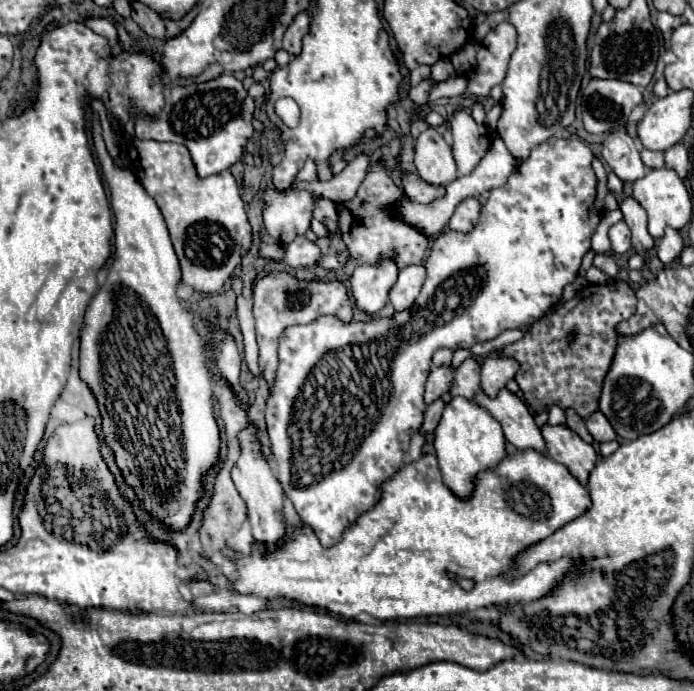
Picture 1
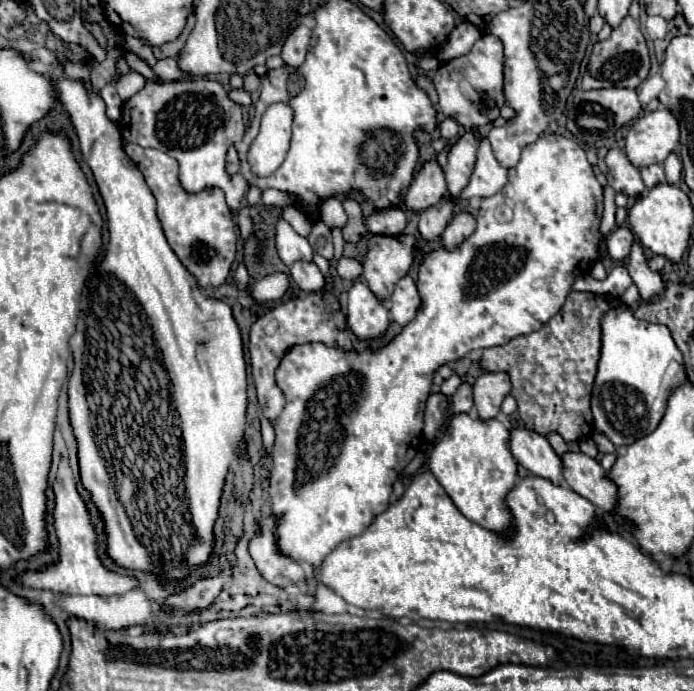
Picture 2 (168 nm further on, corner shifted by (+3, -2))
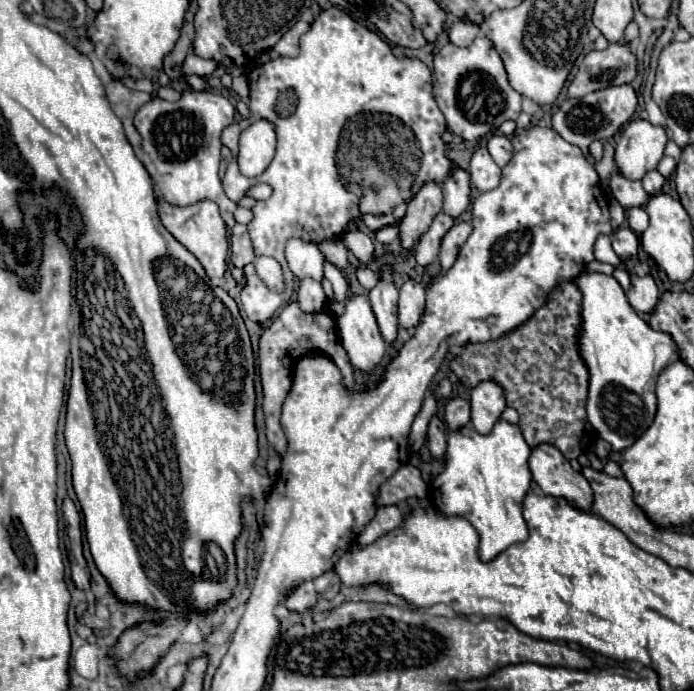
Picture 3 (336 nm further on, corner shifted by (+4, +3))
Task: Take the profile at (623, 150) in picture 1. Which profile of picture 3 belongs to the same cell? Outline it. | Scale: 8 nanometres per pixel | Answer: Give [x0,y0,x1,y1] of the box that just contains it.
[610,171,650,207]

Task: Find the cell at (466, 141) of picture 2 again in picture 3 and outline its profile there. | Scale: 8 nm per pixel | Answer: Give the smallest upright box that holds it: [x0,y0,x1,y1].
[442,167,470,217]

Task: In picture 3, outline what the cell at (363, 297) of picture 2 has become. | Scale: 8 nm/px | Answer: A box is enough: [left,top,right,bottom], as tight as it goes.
[336,295,386,371]

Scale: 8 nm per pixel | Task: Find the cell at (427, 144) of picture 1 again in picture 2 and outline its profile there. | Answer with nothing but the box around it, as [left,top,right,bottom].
[405,162,447,212]

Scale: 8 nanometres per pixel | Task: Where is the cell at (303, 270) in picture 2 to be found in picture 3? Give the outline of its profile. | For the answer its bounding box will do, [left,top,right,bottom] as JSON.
[298,277,326,311]

